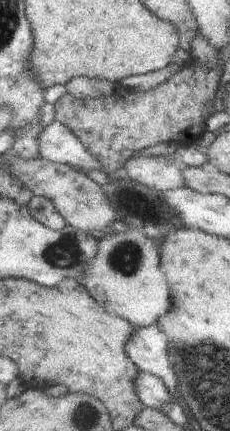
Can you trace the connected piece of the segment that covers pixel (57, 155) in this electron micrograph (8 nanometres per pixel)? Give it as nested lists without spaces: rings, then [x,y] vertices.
[[[55,121],[40,135],[42,158],[86,171],[104,172],[100,161],[62,122]]]

